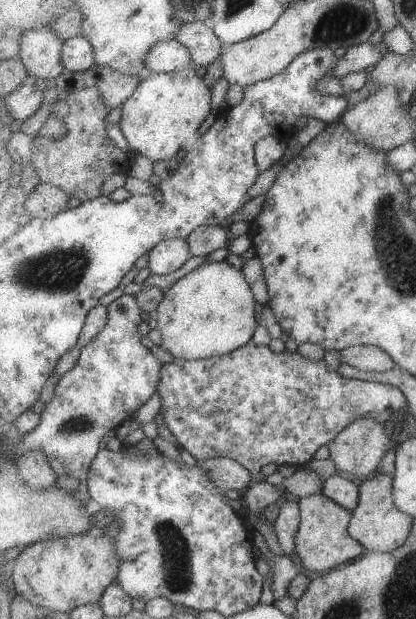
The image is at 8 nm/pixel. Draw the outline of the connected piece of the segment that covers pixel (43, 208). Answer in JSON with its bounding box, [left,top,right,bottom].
[26,182,70,219]

